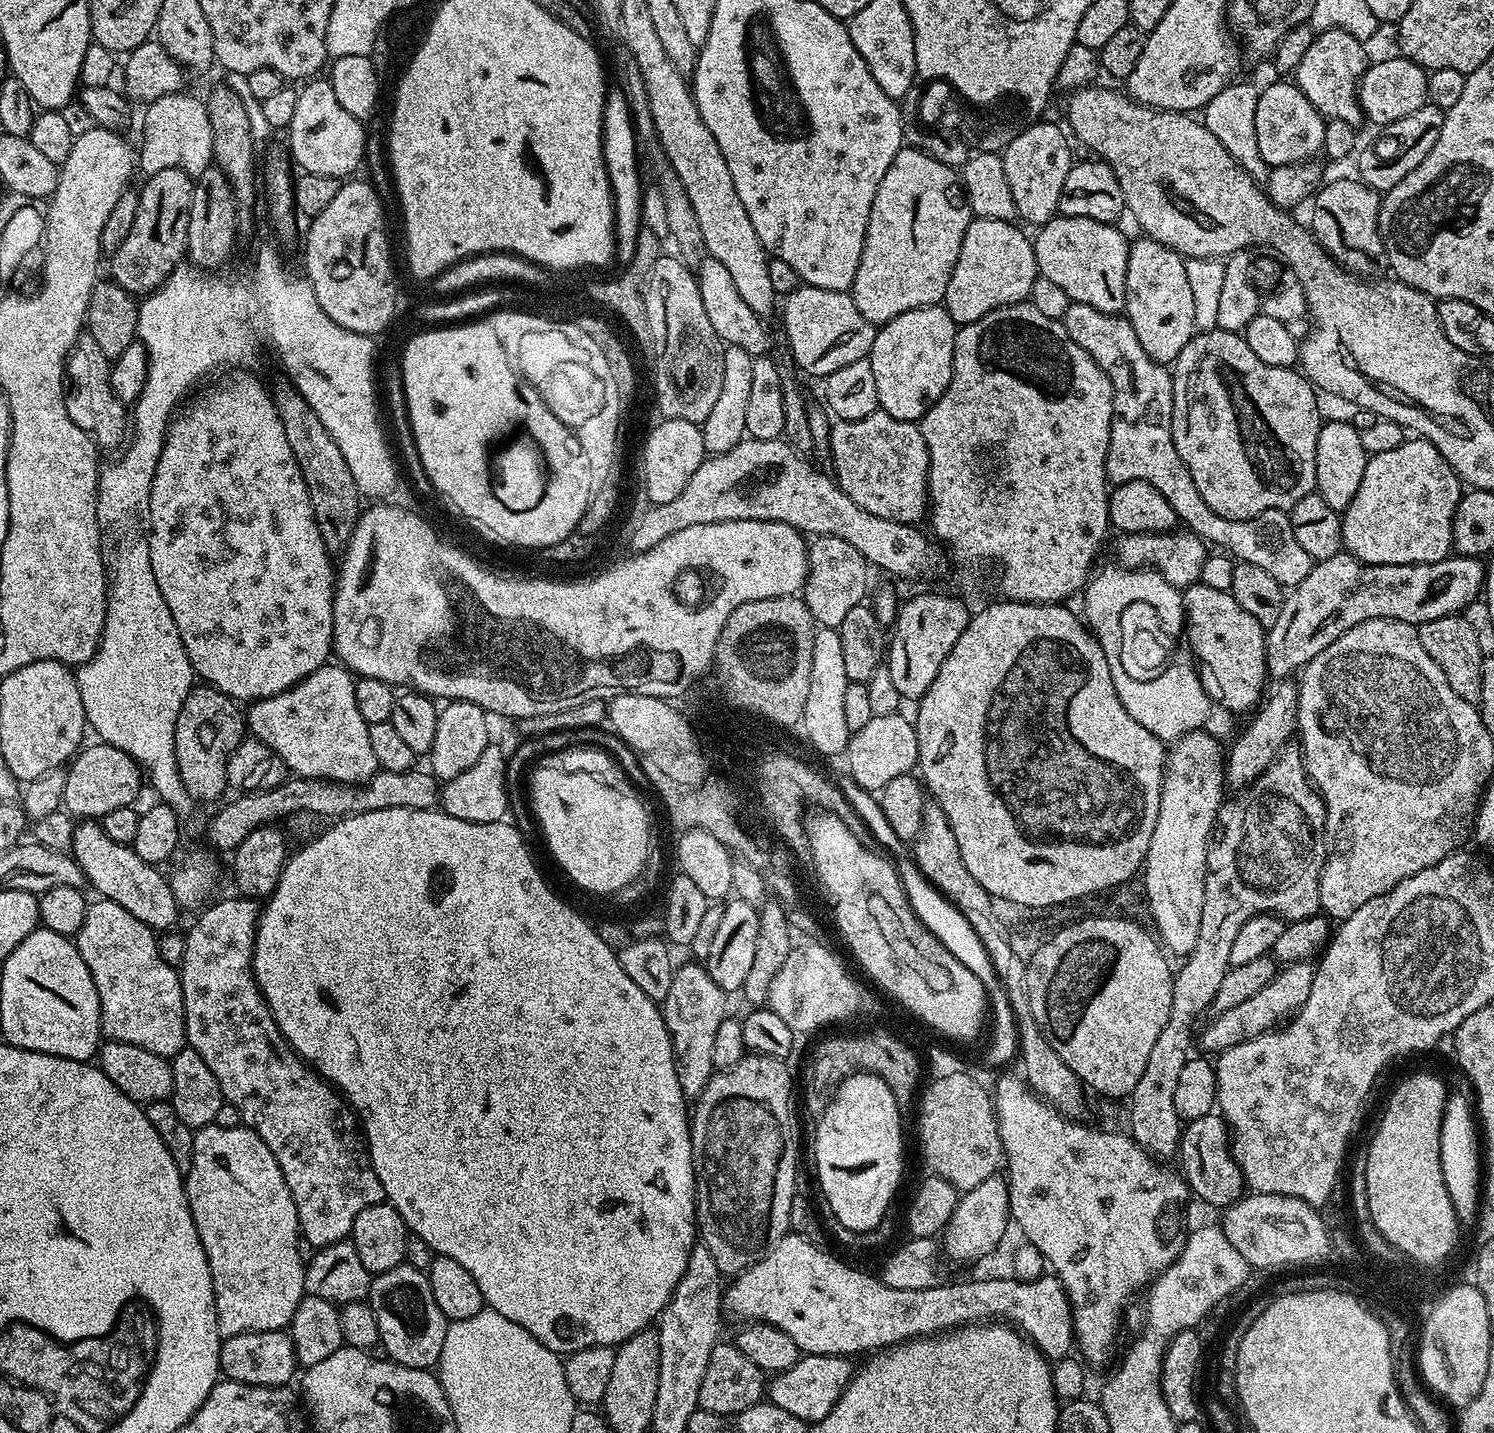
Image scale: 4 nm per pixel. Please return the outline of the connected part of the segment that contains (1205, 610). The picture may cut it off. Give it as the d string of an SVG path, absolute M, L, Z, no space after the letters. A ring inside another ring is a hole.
M1199 582L1183 589L1182 607L1186 644L1196 660L1200 674L1200 687L1206 690L1209 701L1221 704L1228 712L1248 712L1261 703L1269 679L1266 654L1266 630L1246 614L1231 592L1213 590Z

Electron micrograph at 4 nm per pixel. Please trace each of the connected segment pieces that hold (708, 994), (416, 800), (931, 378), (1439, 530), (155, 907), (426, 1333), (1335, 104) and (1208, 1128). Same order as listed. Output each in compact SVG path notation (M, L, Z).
M687 962L675 969L670 982L670 994L662 1002L664 1021L672 1039L674 1050L674 1074L678 1074L678 1086L682 1086L685 1098L695 1098L702 1094L706 1082L715 1069L713 1053L714 1038L718 1026L729 1015L729 997L710 978L707 967L700 962Z
M377 770L362 784L338 784L333 780L305 780L288 778L283 784L265 792L245 792L237 795L237 800L229 804L221 803L216 817L208 824L208 840L220 852L231 853L254 830L275 825L276 820L296 816L299 812L309 812L312 816L332 816L343 818L357 816L370 810L390 810L391 808L435 809L438 804L438 781L431 771L413 770L394 774Z
M940 304L906 310L906 314L898 314L898 318L877 327L874 346L867 359L870 362L870 370L874 370L874 383L880 403L879 411L899 420L918 422L928 413L930 406L934 406L934 402L942 398L952 377L957 327L954 318L950 318L948 311Z
M1408 438L1402 446L1394 446L1394 450L1386 450L1386 454L1371 454L1366 462L1366 474L1362 474L1362 482L1358 485L1358 494L1354 494L1354 500L1340 518L1340 530L1344 543L1343 551L1362 564L1433 564L1439 560L1447 560L1453 551L1452 527L1454 526L1454 514L1458 510L1458 502L1462 495L1462 481L1456 473L1438 454L1438 450L1432 443L1423 438Z
M80 822L75 825L70 854L76 859L80 869L84 871L84 879L90 888L92 884L97 897L110 902L118 902L118 906L122 906L122 910L130 910L130 914L134 914L134 918L138 918L138 922L142 922L157 934L163 934L177 927L176 919L182 915L182 909L174 898L174 890L169 877L163 876L160 873L163 871L157 865L142 862L142 858L138 858L138 854L129 845L119 844L106 838L103 827L99 823Z
M407 1262L394 1270L373 1275L366 1301L378 1318L379 1347L384 1348L387 1359L402 1366L432 1370L440 1363L442 1342L446 1342L449 1321L438 1310L434 1294L430 1294L430 1282L421 1269L411 1268Z
M1331 28L1325 32L1316 32L1310 42L1310 50L1302 57L1302 62L1298 62L1294 73L1294 83L1300 87L1302 94L1314 102L1314 106L1325 118L1341 120L1347 124L1356 126L1361 123L1362 113L1360 110L1360 98L1358 89L1360 86L1360 77L1364 75L1366 61L1369 59L1365 45L1352 34L1346 34L1346 30Z
M1215 1111L1202 1118L1194 1118L1183 1125L1180 1133L1180 1147L1178 1149L1179 1171L1182 1173L1193 1197L1205 1200L1212 1208L1223 1210L1236 1203L1245 1195L1246 1185L1244 1175L1236 1159L1232 1157L1232 1145L1228 1124L1223 1116Z

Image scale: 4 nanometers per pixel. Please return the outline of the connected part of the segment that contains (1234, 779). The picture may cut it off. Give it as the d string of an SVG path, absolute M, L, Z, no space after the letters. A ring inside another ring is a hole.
M1278 678L1271 683L1262 703L1251 717L1253 720L1241 730L1240 737L1232 744L1232 749L1230 747L1227 749L1224 779L1229 789L1248 789L1272 765L1276 755L1289 747L1291 740L1288 739L1291 736L1293 739L1298 732L1296 723L1298 722L1299 689L1299 683L1292 678Z

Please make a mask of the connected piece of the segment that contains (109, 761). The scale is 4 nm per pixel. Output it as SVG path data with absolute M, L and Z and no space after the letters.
M95 743L81 747L66 768L66 794L62 808L73 818L102 818L110 814L110 810L118 810L118 806L137 803L142 776L136 760L114 746Z

